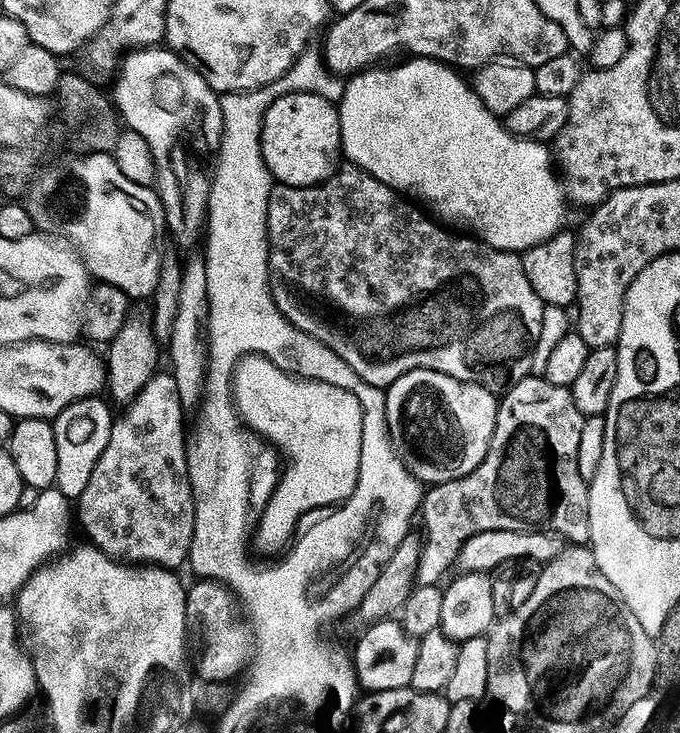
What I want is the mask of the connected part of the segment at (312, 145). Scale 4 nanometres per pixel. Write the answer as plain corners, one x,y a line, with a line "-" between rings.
287,93
264,112
260,149
268,171
279,183
319,185
333,175
336,151
339,153
341,148
340,113
337,105
323,96

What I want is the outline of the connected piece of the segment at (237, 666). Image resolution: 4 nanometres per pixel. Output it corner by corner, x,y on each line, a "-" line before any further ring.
200,578
195,582
197,584
187,585
182,609
182,624
186,629
186,640
194,653
195,675
197,672
196,676
201,681
231,681
240,671
241,675
249,667
254,655
254,637
249,625
242,619
241,609
233,593
224,592
223,583
207,578

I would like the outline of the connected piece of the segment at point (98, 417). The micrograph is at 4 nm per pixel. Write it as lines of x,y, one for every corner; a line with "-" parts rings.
79,396
63,400
46,419
50,430
52,454
52,478
50,486
61,497
79,493
88,477
90,465
100,452
110,427
110,408
103,399
94,396

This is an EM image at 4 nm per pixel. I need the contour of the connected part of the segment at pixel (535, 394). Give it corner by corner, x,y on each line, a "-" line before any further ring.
540,374
521,375
515,383
511,385
505,396
499,397
496,405
497,422
510,422
506,426
506,430
500,430
498,436
492,436
490,442
496,444
488,446
494,448
490,450
490,456
486,458
484,466
476,468
484,468
486,476
482,482
484,486
474,486
478,482
467,480
466,477
458,476
454,478
454,486
450,486
450,480
444,484
437,484
429,487
422,496
422,516
424,512
424,532
426,539
422,544
420,561
416,567
416,584
435,584
441,578
440,575
448,568
448,560
455,561
457,559
460,546
464,541
468,540
474,534
490,530
490,526
498,526
498,518
496,518
496,502
494,502
494,494
492,494
492,480
490,480
490,470
498,464
498,450
500,450
500,440
506,438
506,432
510,432
508,428
520,424
520,422
536,422
540,426
548,426
548,428
556,428
554,434
554,456
556,456
556,464
558,464
558,482
562,486
564,492
564,506
572,504
572,538
587,537
588,534
588,480
578,470
576,465
576,451
578,450
578,442
580,441
580,431
585,422
585,417
581,416
580,411
572,404
572,393
568,388
562,386
554,386
549,380
544,379

